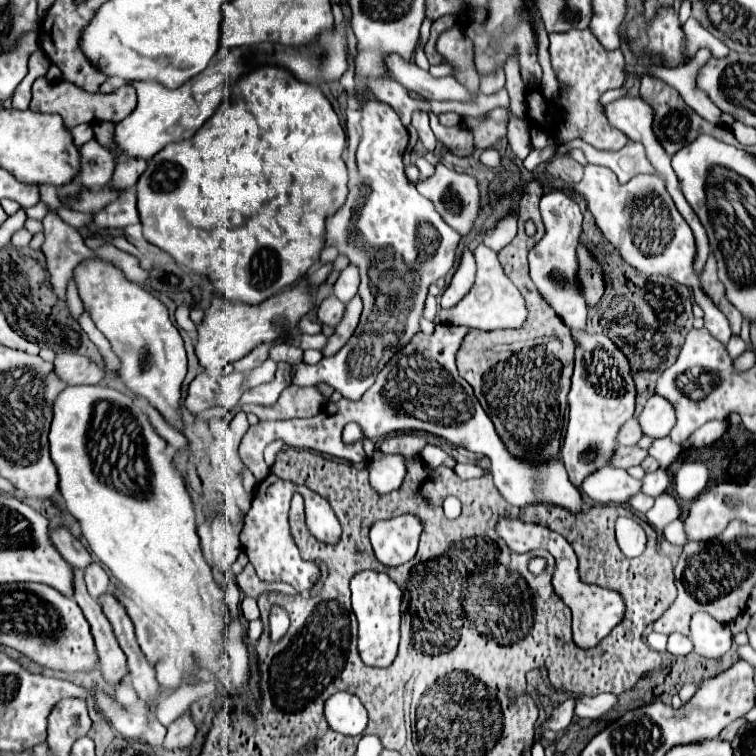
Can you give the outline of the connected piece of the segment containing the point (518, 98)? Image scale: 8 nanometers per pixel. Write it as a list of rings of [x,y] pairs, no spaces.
[[[518,55],[511,56],[504,63],[504,71],[506,71],[506,89],[510,93],[510,111],[514,111],[514,115],[524,117],[526,85],[522,81],[522,75],[520,75],[520,69],[518,69]]]

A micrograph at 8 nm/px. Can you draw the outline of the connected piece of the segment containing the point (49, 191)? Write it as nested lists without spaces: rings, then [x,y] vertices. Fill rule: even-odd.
[[[38,185],[38,189],[40,189],[40,199],[46,203],[46,205],[50,205],[50,207],[54,207],[54,209],[58,209],[62,203],[60,203],[60,199],[58,199],[58,189],[54,187],[54,185]]]

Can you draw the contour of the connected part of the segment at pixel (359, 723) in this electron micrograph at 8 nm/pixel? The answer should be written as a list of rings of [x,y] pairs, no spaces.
[[[334,693],[334,695],[330,695],[326,699],[326,705],[324,705],[324,717],[326,717],[330,729],[336,731],[336,733],[342,733],[342,735],[360,735],[366,729],[366,723],[368,723],[364,705],[360,703],[358,697],[350,697],[350,693]]]

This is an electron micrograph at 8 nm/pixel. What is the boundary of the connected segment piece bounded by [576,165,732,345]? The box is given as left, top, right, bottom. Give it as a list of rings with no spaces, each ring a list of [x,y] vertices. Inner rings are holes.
[[[586,165],[582,181],[576,185],[576,193],[586,199],[604,237],[620,251],[626,263],[640,269],[642,273],[668,275],[678,283],[688,285],[694,291],[696,303],[704,311],[704,329],[710,331],[712,337],[716,337],[720,343],[726,345],[732,335],[730,325],[724,313],[700,289],[700,281],[698,281],[700,277],[692,269],[692,261],[696,253],[694,235],[688,223],[684,221],[684,217],[678,213],[672,197],[668,195],[664,179],[660,175],[636,175],[628,183],[618,185],[618,179],[610,169],[600,167],[600,171],[602,175],[598,173],[598,167],[592,169],[592,165]],[[604,171],[608,173],[604,175]]]

